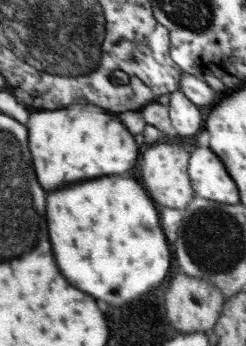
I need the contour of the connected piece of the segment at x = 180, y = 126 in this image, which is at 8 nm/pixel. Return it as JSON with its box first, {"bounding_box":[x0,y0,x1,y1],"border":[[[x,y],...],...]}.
{"bounding_box":[168,89,202,136],"border":[[[180,89],[170,94],[168,110],[174,134],[192,136],[202,128],[202,114],[198,106],[194,106],[193,101]]]}

